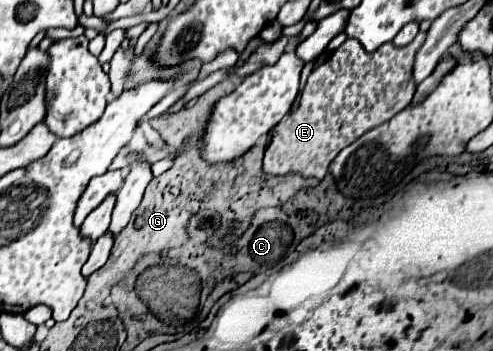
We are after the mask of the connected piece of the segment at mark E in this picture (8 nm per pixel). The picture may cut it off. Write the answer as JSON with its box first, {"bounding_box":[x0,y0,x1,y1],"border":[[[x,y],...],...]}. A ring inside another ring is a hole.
{"bounding_box":[263,31,425,179],"border":[[[421,31],[407,47],[385,43],[375,53],[367,53],[359,41],[347,39],[325,63],[309,73],[297,109],[271,129],[263,171],[271,175],[299,173],[323,179],[329,163],[343,147],[357,141],[369,129],[389,121],[411,103],[417,89],[413,83],[413,61],[423,41],[425,33]]]}

